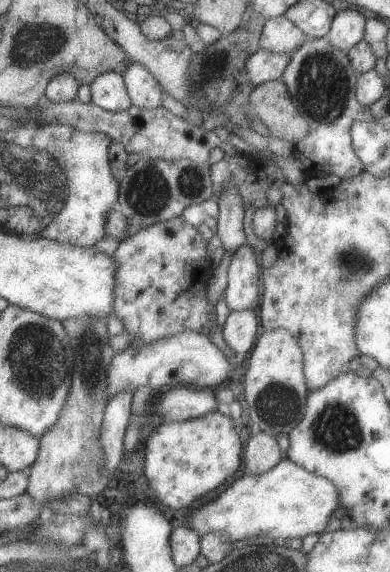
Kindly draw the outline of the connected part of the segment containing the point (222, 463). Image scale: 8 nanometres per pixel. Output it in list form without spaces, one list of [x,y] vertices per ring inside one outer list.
[[[224,409],[205,417],[182,422],[163,421],[147,442],[147,475],[164,505],[173,509],[191,509],[193,501],[207,497],[225,485],[245,463],[245,443],[237,429],[237,420]]]

